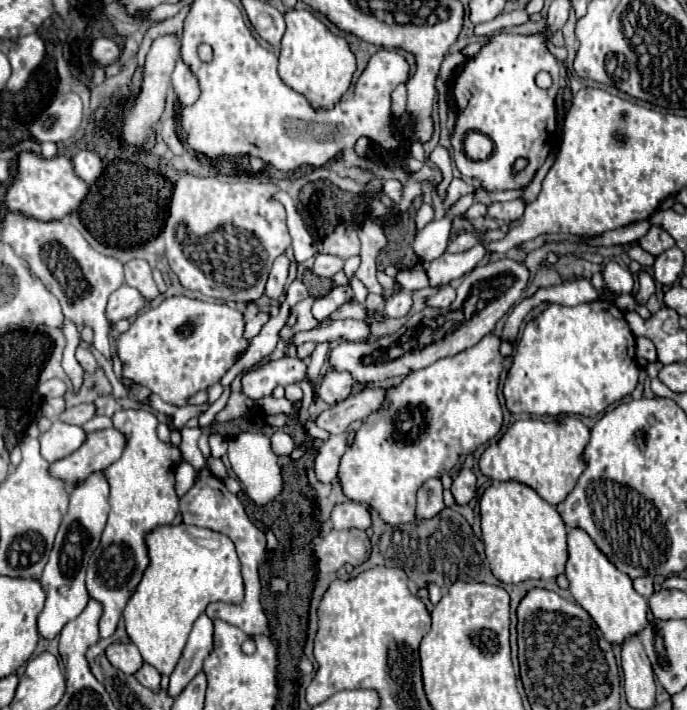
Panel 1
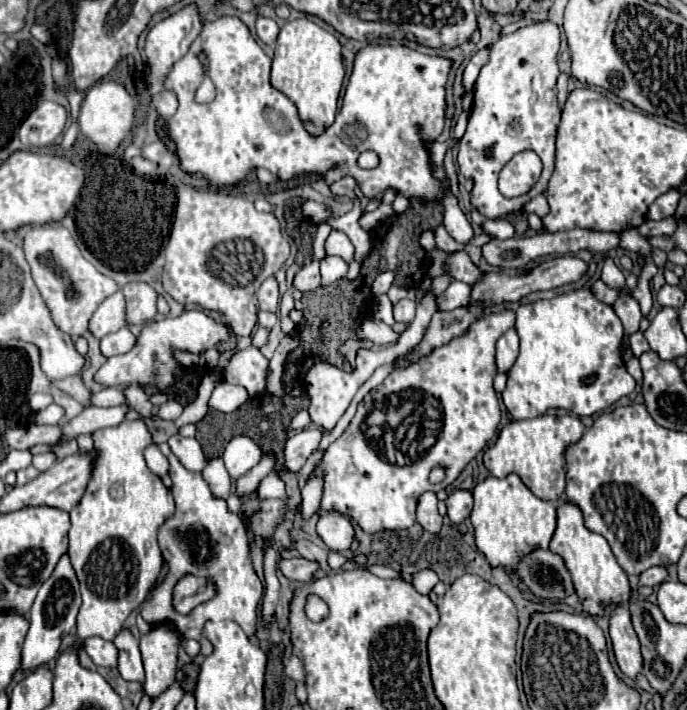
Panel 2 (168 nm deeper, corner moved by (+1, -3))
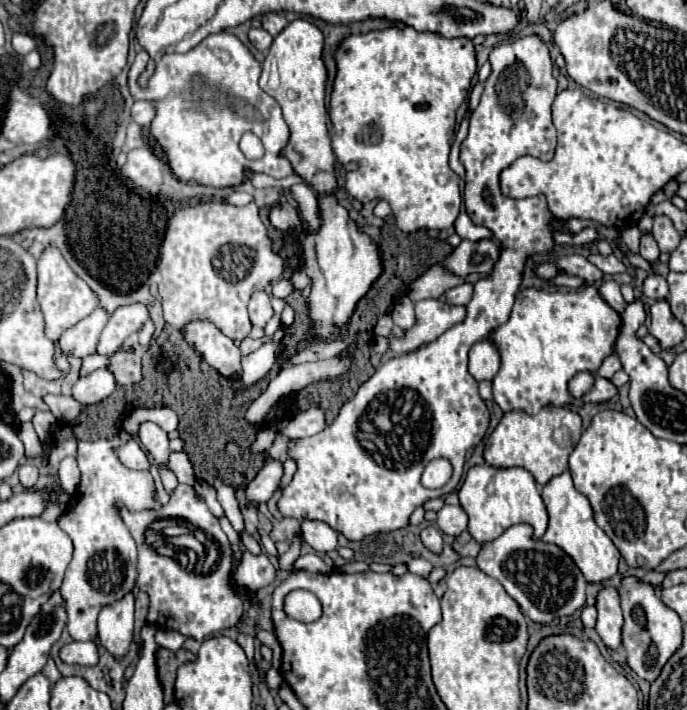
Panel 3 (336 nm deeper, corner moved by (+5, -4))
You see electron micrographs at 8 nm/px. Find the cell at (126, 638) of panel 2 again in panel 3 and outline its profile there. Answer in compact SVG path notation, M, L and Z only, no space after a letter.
M124 596L118 604L102 608L98 616L98 642L122 660L134 638L134 596Z

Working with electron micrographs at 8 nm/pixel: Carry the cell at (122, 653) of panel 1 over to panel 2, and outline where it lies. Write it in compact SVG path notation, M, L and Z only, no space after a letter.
M90 637L90 639L84 639L84 641L82 641L82 649L90 655L90 659L92 659L96 665L116 667L118 649L114 647L112 641L104 641L104 639L98 639L98 637Z

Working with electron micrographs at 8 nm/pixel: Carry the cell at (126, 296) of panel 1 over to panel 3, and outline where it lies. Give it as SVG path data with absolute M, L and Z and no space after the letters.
M96 308L90 316L86 316L84 320L80 320L74 328L66 330L60 336L60 348L64 350L64 354L74 354L74 356L88 356L96 350L96 344L100 340L102 328L106 326L110 314L106 308Z

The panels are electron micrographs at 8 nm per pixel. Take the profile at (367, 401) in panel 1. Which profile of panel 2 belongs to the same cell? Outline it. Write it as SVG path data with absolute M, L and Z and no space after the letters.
M306 427L288 437L284 445L284 469L288 473L298 473L300 467L306 463L310 453L320 443L320 431L316 427Z

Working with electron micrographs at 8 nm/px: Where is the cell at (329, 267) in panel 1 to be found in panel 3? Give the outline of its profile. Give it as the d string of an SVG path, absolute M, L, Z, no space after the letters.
M282 278L280 282L276 282L276 284L274 284L274 288L272 288L272 294L274 294L274 296L278 296L278 298L286 298L288 294L292 294L292 290L294 290L294 284L292 284L292 280L286 280L286 278Z

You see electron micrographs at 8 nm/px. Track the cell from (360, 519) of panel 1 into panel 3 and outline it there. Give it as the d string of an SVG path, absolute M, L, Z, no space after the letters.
M304 520L302 526L304 540L318 552L330 552L338 548L338 532L320 520Z

